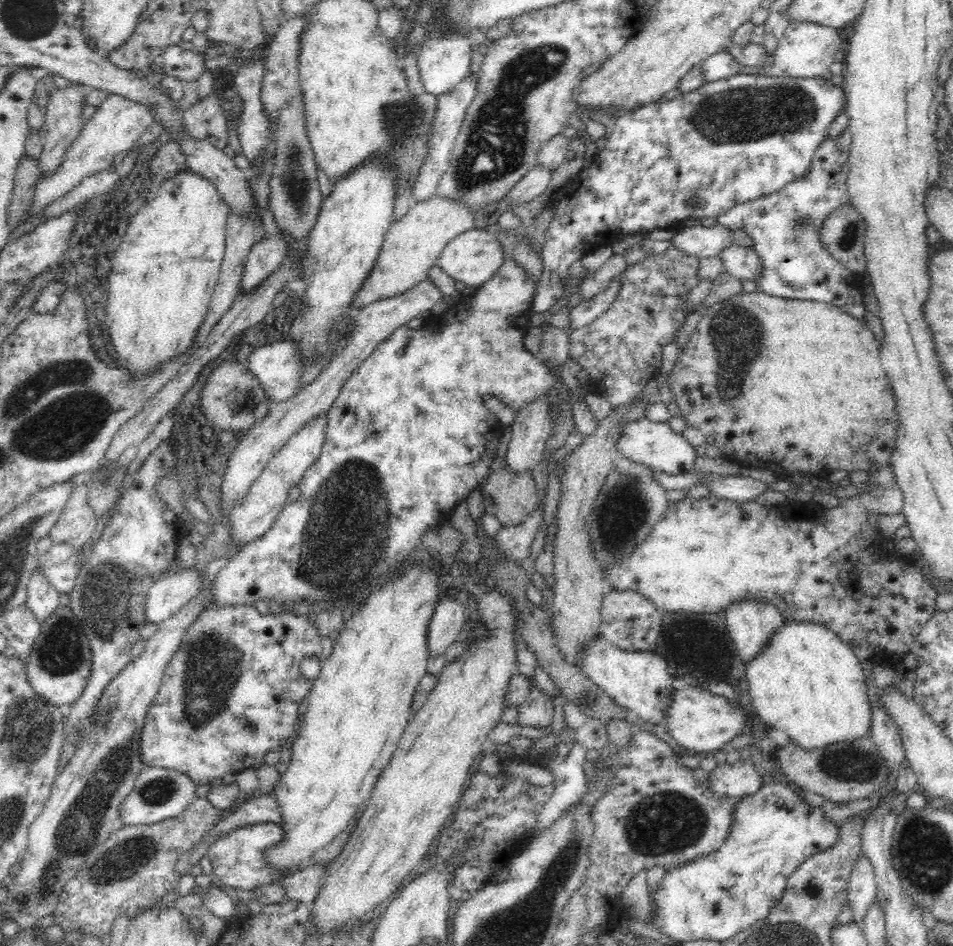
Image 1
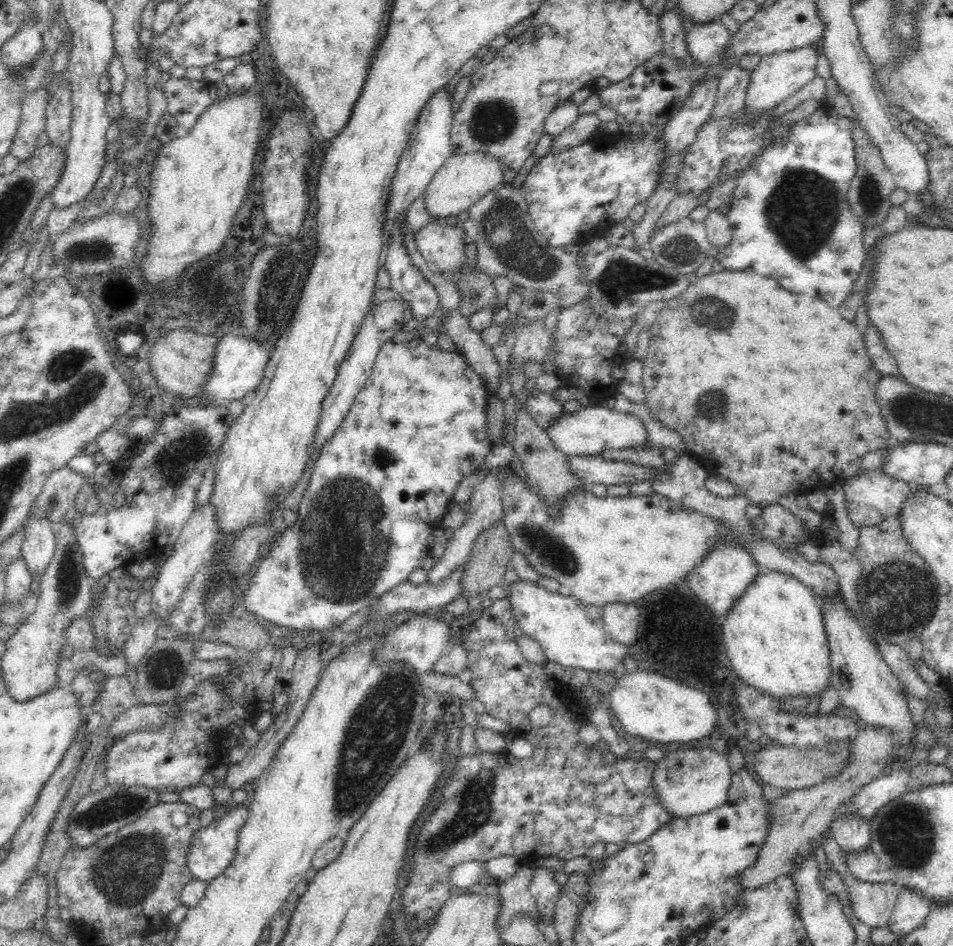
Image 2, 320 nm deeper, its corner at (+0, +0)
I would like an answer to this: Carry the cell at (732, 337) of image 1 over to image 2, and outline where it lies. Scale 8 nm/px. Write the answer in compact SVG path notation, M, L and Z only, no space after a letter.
M724 269L720 272L699 272L696 282L689 283L688 289L681 296L664 301L664 305L649 330L651 334L648 342L649 348L643 360L644 367L639 383L643 386L645 393L644 404L654 419L682 436L688 448L687 452L698 459L710 476L724 478L736 485L739 494L746 497L748 504L764 508L779 504L778 500L784 494L792 496L812 490L825 490L837 482L842 483L845 479L857 475L860 472L862 458L868 452L892 448L899 443L890 437L880 415L880 409L876 405L874 390L882 374L870 366L872 362L868 358L864 340L862 340L860 352L844 352L844 350L860 348L860 334L848 320L840 316L838 310L830 308L821 299L792 293L768 276L751 271Z

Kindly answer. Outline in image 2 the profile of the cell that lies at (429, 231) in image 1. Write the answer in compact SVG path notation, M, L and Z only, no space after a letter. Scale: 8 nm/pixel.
M466 152L466 154L452 154L450 158L438 169L434 178L427 186L424 195L424 202L431 217L456 216L459 212L468 210L474 201L482 198L495 187L506 182L504 179L507 169L497 159L497 156L485 152Z

